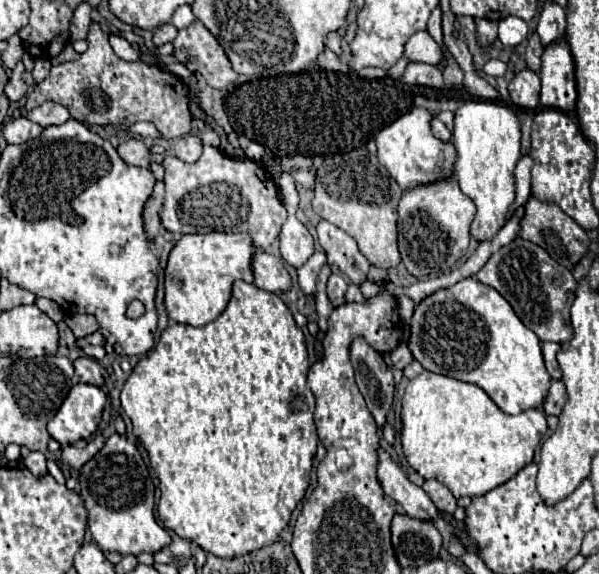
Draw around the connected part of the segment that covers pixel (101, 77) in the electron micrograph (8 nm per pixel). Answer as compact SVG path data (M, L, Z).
M96 22L88 28L88 50L76 62L52 66L48 78L36 84L34 94L38 104L52 100L64 106L70 116L82 124L130 126L138 120L148 120L156 124L162 138L178 138L190 132L192 114L184 82L160 66L118 58L108 42L108 34Z

